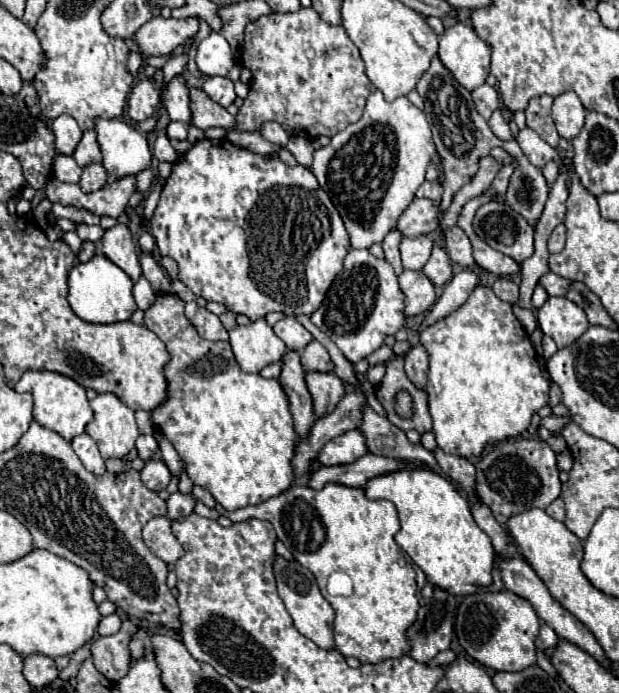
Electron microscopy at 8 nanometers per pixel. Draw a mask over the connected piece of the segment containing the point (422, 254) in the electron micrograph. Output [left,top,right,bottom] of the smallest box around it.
[400,235,432,269]

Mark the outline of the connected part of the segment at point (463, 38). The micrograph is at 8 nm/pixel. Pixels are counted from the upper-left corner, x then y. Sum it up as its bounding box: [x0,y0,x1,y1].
[438,23,492,91]

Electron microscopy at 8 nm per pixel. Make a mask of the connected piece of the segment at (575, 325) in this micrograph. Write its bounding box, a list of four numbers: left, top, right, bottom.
[536,297,588,349]

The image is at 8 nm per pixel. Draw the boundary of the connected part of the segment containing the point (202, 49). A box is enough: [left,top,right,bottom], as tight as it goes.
[196,33,234,77]

